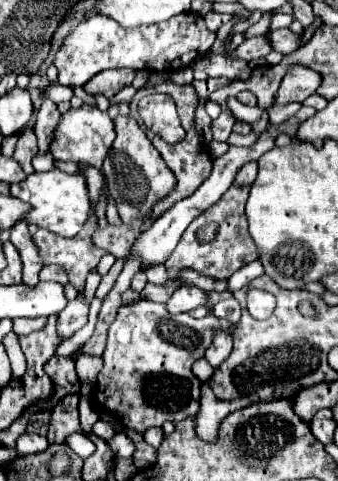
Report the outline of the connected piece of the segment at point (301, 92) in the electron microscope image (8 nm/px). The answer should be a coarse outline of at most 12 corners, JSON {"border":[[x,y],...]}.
{"border":[[295,64],[283,76],[273,104],[303,102],[321,74]]}

